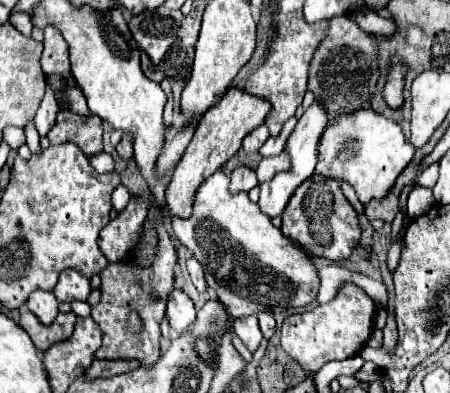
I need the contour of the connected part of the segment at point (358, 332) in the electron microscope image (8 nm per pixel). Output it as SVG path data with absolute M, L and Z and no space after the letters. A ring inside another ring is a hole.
M344 282L338 288L334 300L328 304L320 304L314 310L288 316L280 328L280 344L284 352L300 364L302 370L316 372L330 360L346 360L360 354L374 330L374 316L374 300L358 284Z

